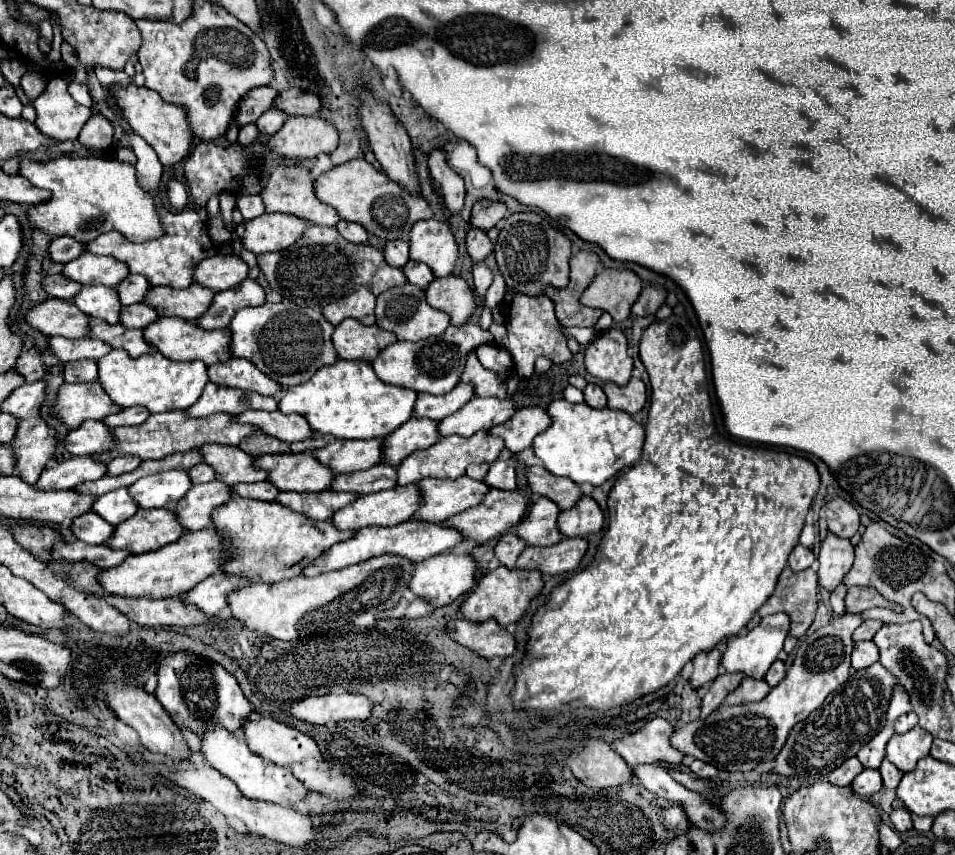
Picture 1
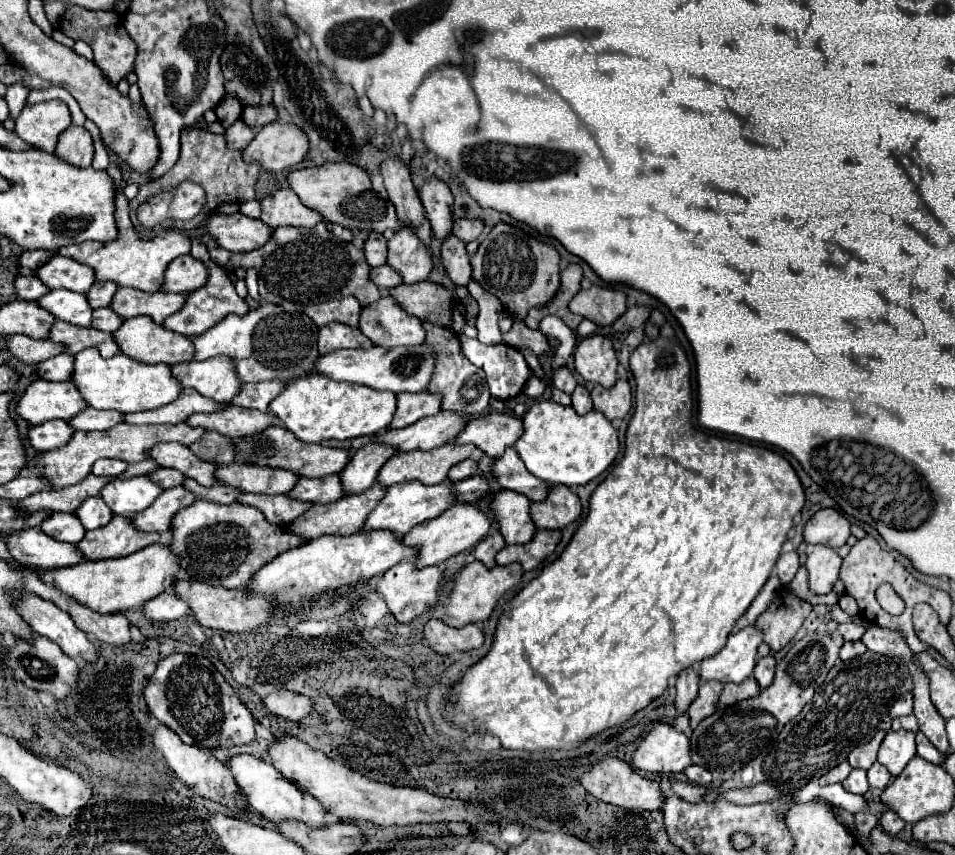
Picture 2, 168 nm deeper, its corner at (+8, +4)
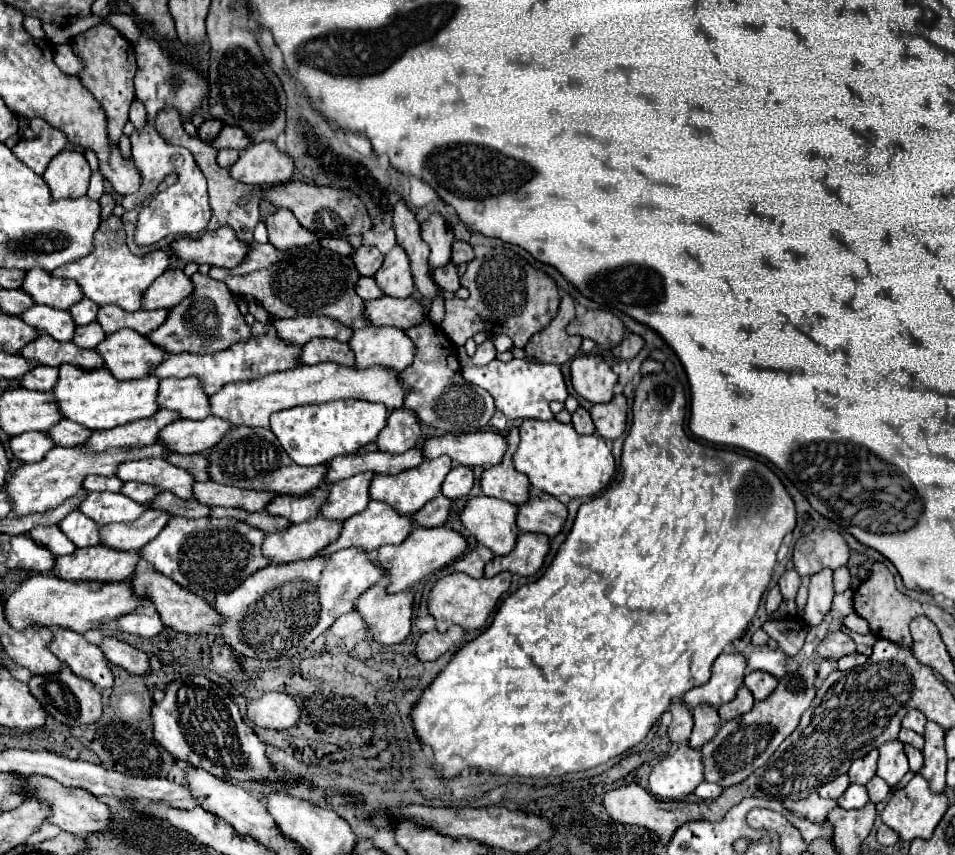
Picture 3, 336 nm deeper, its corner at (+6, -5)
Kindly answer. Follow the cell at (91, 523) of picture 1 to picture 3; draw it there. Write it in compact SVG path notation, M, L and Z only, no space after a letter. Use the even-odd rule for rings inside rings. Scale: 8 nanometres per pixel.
M36 526L34 530L28 532L28 536L36 544L42 544L44 548L48 548L54 556L72 554L76 550L72 546L72 542L68 542L68 538L64 538L64 534L60 534L60 530L56 530L56 526Z

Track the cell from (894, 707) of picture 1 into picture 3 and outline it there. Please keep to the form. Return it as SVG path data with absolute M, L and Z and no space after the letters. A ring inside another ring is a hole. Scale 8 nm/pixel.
M910 710L906 714L906 718L902 720L902 728L908 728L908 730L914 730L916 734L924 734L924 726L926 726L926 716L918 710Z

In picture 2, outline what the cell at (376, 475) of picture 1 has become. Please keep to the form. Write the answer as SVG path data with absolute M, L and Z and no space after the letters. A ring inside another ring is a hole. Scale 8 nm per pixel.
M326 475L326 477L312 477L300 479L296 487L290 491L292 499L312 501L312 503L332 503L342 499L346 493L342 491L340 475Z

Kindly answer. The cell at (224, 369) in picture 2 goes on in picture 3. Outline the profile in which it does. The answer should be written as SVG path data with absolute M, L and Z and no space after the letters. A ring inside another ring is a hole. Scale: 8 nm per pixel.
M164 378L158 388L158 408L178 412L182 420L204 420L208 416L208 396L196 378Z

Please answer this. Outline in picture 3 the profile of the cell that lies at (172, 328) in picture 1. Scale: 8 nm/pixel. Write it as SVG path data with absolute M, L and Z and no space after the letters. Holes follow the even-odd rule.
M128 328L106 336L94 350L102 356L104 368L120 380L144 378L168 356L158 346L152 346L146 336Z

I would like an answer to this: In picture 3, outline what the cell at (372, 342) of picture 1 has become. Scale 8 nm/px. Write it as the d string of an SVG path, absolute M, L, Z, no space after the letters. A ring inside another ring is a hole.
M318 338L308 342L306 346L302 346L300 362L304 364L320 364L320 362L334 362L340 366L354 366L354 354L352 350L336 340L326 340L326 338Z

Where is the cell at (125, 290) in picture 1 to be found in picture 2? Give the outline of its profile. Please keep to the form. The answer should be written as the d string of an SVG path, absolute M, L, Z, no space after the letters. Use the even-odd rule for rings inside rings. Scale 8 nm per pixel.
M96 281L92 285L92 289L88 291L90 305L94 305L94 309L108 307L112 303L116 291L118 291L118 285L114 281Z

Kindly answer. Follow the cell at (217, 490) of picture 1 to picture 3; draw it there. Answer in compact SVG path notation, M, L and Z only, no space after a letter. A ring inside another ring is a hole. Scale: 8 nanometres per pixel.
M144 510L140 518L130 524L100 526L100 544L112 550L138 552L140 546L148 544L152 538L156 538L156 534L160 534L164 522L168 522L168 514Z

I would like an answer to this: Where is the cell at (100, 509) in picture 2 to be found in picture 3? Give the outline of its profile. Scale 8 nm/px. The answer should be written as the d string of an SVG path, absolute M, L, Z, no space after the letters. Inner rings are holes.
M70 512L64 520L58 522L58 528L68 536L70 542L74 542L76 548L88 548L98 544L98 528L96 522L88 522L84 514Z

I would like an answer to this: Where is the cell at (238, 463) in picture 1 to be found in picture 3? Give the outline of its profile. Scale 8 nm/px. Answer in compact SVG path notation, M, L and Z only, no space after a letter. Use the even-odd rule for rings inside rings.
M142 458L142 460L130 460L118 464L116 476L122 482L142 482L156 486L160 490L168 490L176 494L182 500L192 500L192 482L194 478L172 464L168 464L164 458Z

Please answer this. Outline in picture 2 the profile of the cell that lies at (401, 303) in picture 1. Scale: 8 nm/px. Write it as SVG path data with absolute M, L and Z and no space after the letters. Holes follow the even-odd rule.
M384 291L378 301L362 309L360 331L372 343L388 349L398 345L418 345L426 339L422 321L408 315L388 291Z

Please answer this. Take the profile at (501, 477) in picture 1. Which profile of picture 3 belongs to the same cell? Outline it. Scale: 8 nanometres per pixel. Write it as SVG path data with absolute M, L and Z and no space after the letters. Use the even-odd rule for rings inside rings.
M440 494L432 502L428 502L422 510L412 514L412 522L416 526L422 526L422 528L444 526L446 518L448 518L448 512L450 512L450 506L452 506L452 500L448 500Z

